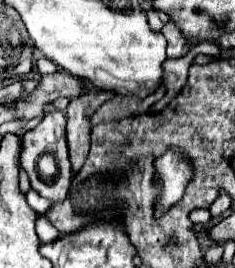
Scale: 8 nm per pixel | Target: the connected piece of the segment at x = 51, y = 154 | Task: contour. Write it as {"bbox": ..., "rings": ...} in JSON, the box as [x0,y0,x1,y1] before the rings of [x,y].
{"bbox":[20,111,72,201],"rings":[[[60,111],[46,113],[44,119],[34,129],[24,133],[20,165],[28,173],[32,189],[38,191],[42,197],[52,201],[66,197],[70,189],[70,181],[72,181],[72,165],[70,165],[68,145],[66,145],[66,115],[64,113]]]}

